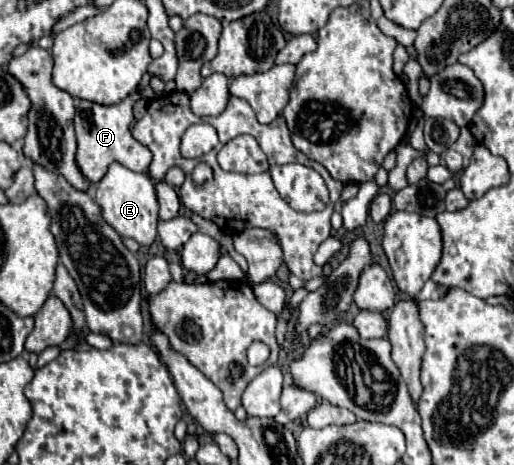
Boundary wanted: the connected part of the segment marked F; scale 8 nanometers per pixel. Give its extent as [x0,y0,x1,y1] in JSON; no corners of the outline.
[75,73,151,185]

